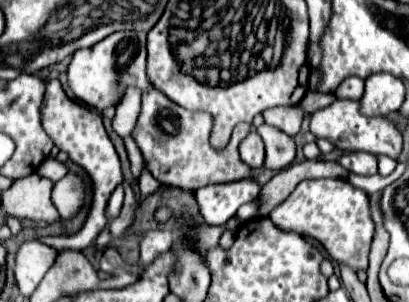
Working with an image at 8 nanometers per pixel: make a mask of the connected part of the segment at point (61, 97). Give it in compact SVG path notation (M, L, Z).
M52 80L46 86L46 94L44 94L44 102L40 108L40 118L42 118L42 126L46 130L46 134L52 138L52 142L68 154L68 158L82 166L82 170L88 174L90 182L92 182L92 204L90 204L90 212L88 218L84 222L84 226L70 236L48 236L48 238L38 238L42 244L52 246L54 250L86 250L88 246L94 244L96 236L105 228L108 218L104 214L108 196L112 194L112 188L116 188L122 182L122 170L120 170L120 160L118 154L114 150L112 140L106 134L106 128L102 124L102 116L94 110L88 110L80 104L76 104L74 100L70 100L60 82Z

